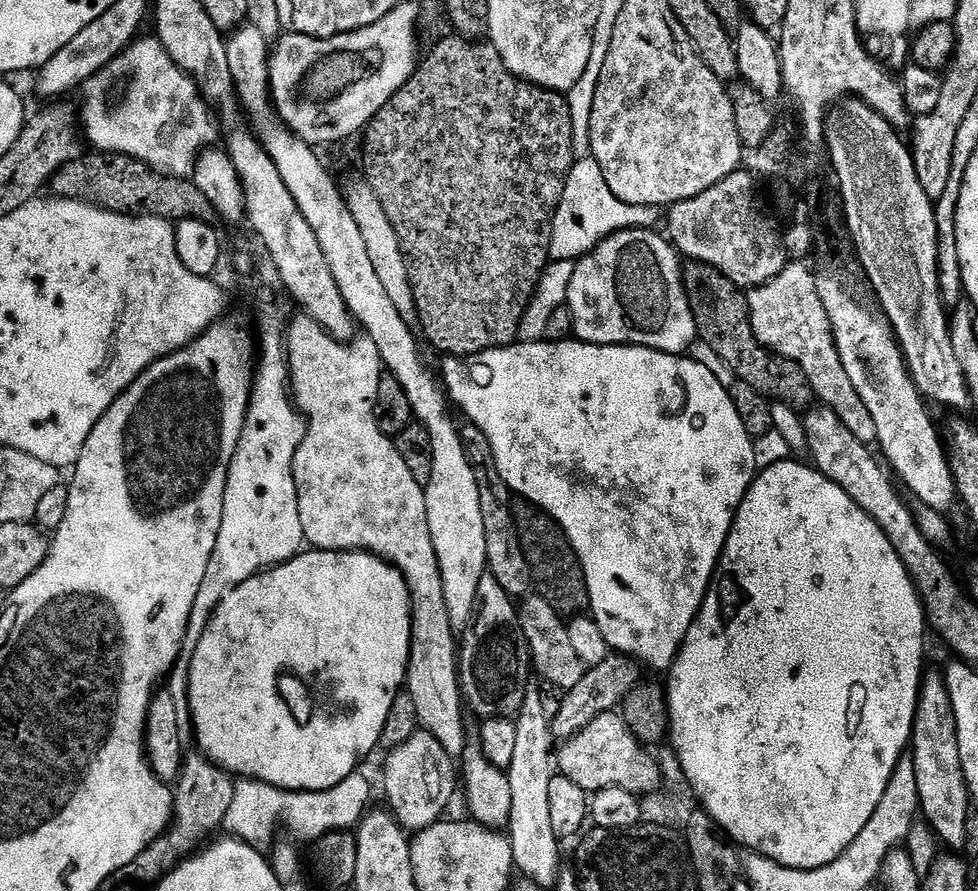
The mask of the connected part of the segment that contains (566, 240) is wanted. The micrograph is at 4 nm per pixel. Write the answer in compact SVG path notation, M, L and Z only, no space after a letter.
M577 159L568 170L564 189L552 214L548 255L556 262L575 262L615 232L651 229L656 216L658 212L655 208L634 206L619 200L610 186L606 186L606 178L602 178L602 170L596 160Z

